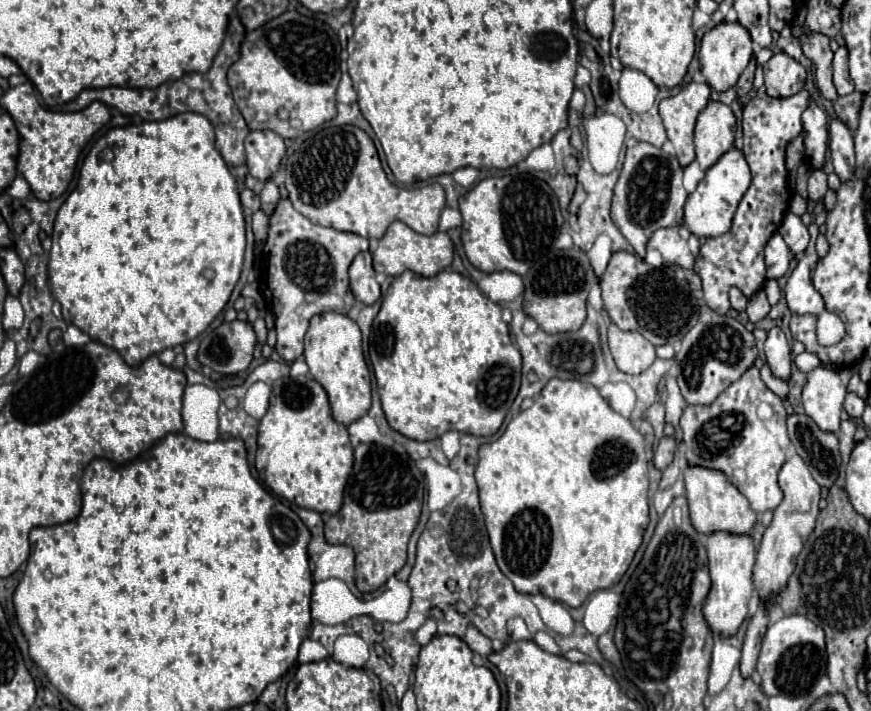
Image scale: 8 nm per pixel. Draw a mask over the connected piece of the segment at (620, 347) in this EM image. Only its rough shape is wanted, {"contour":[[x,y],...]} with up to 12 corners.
{"contour":[[608,327],[616,367],[638,375],[656,359],[638,331]]}

